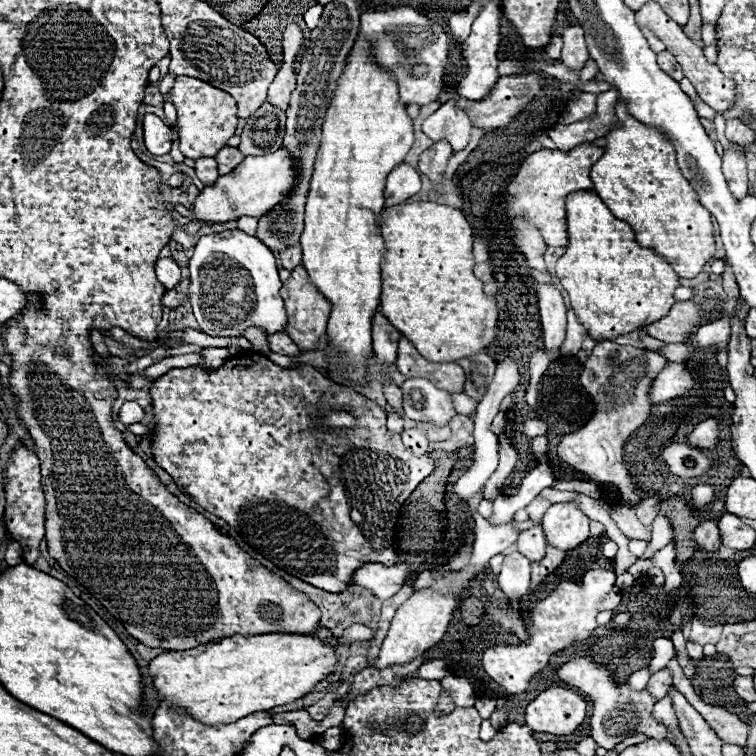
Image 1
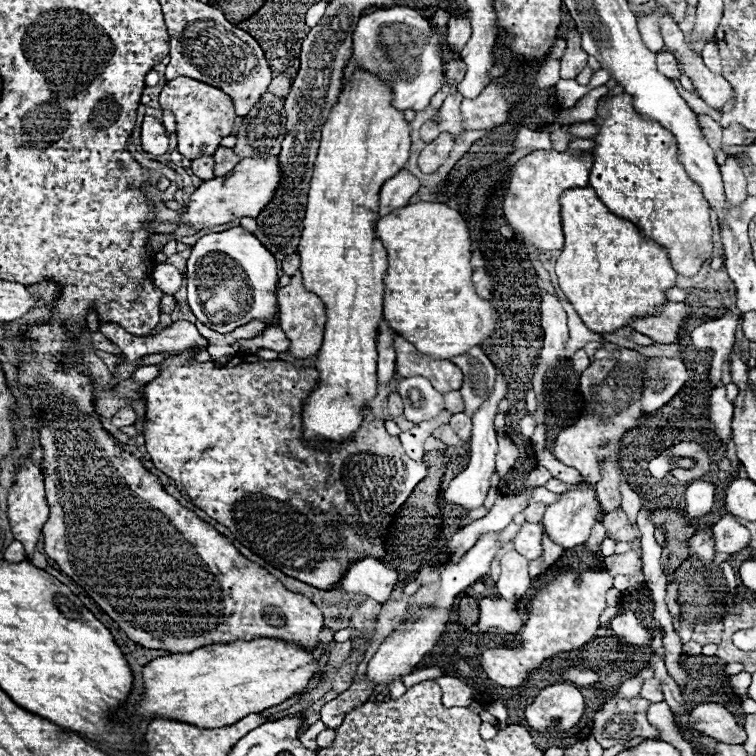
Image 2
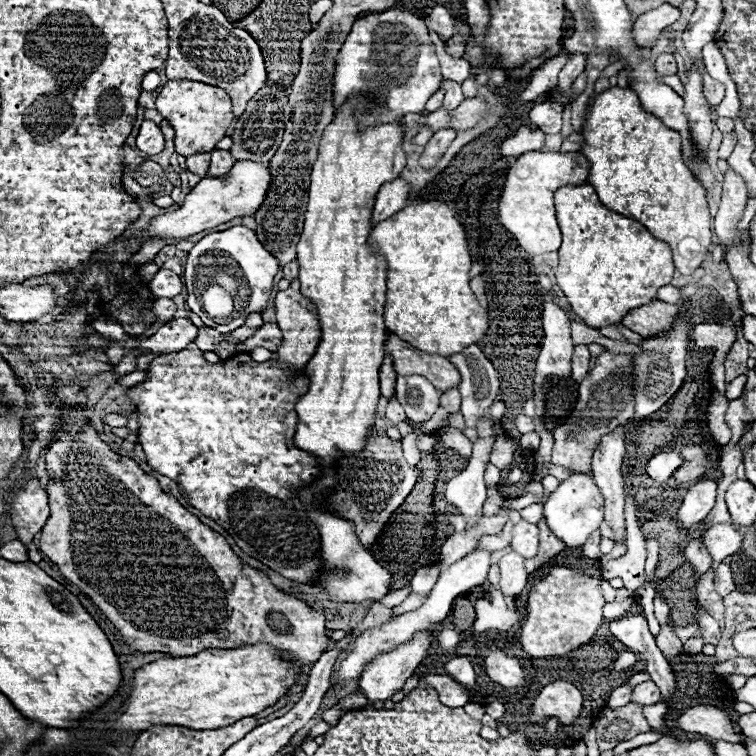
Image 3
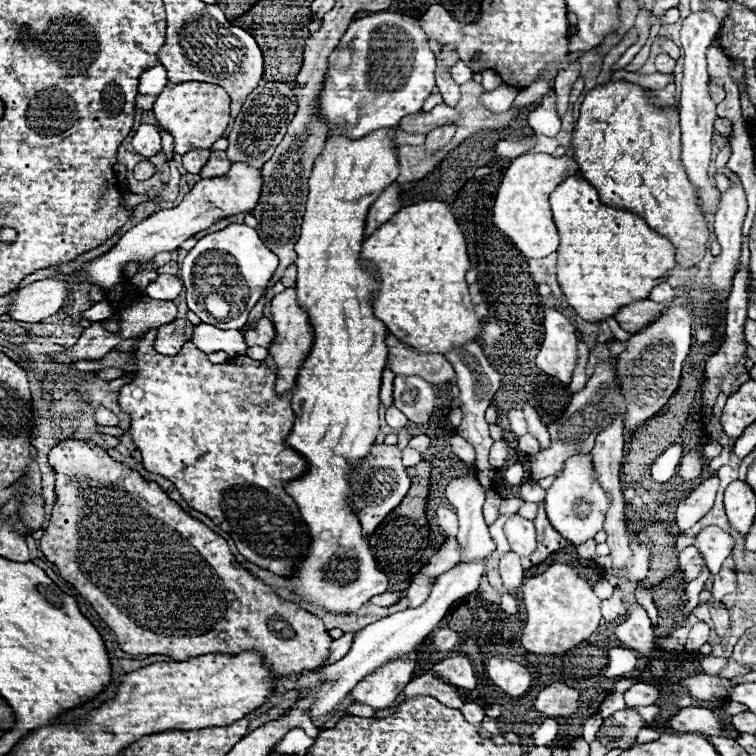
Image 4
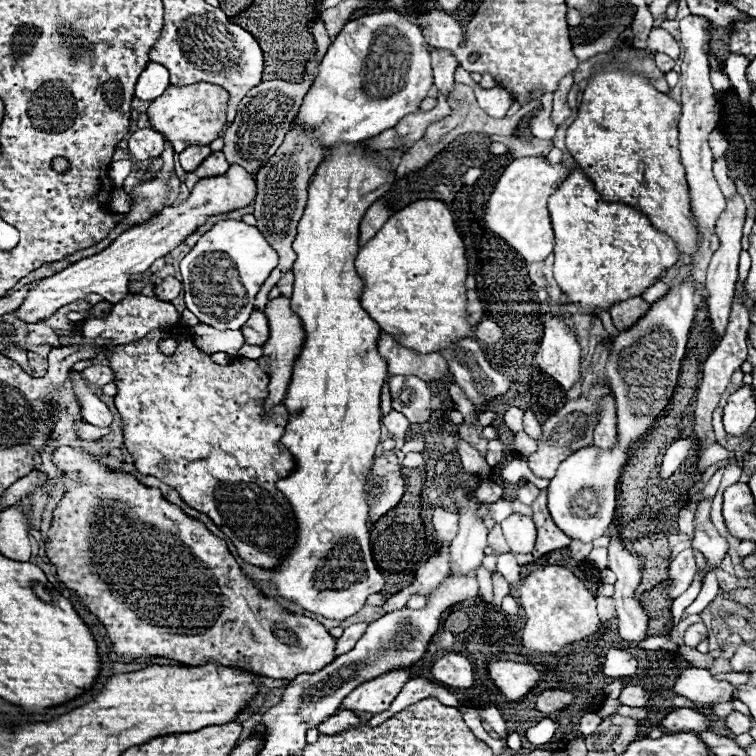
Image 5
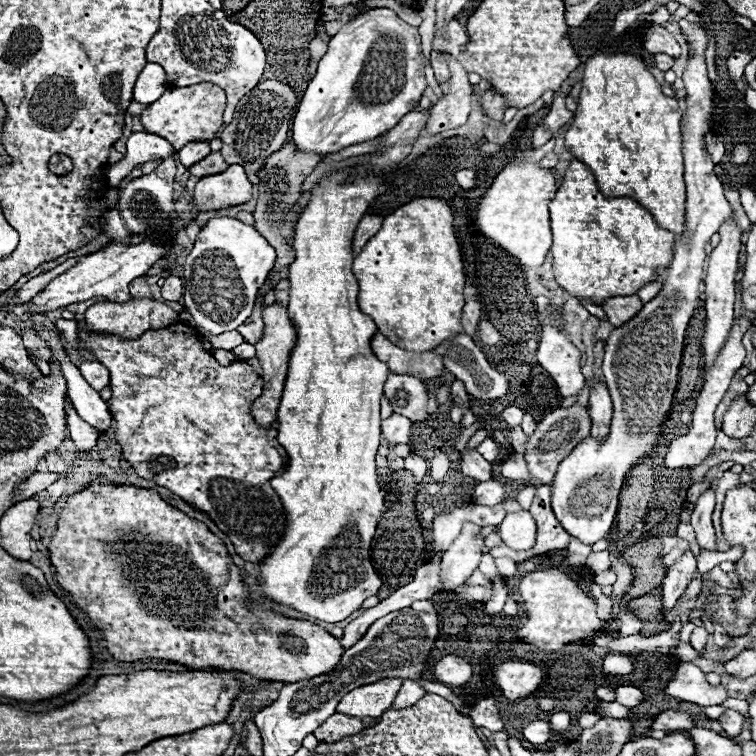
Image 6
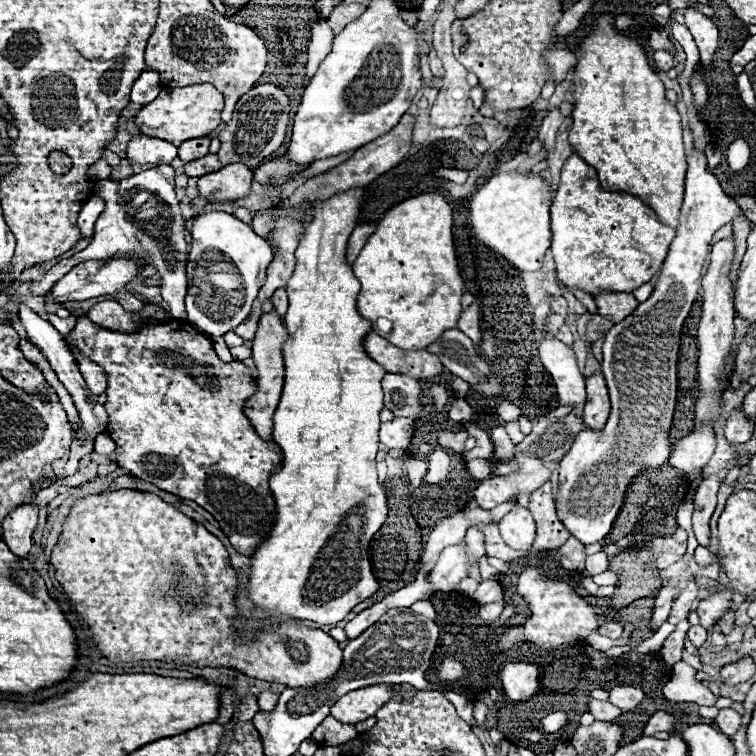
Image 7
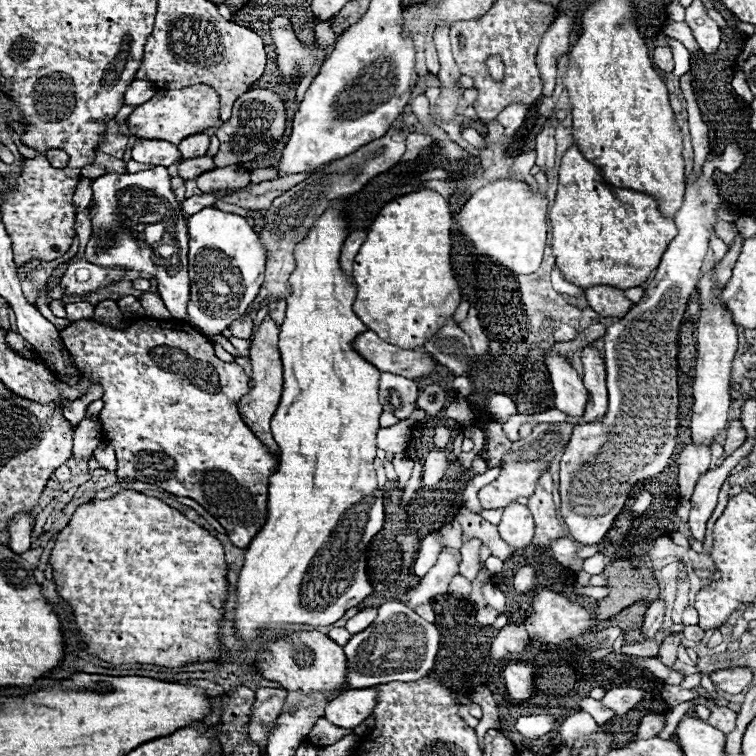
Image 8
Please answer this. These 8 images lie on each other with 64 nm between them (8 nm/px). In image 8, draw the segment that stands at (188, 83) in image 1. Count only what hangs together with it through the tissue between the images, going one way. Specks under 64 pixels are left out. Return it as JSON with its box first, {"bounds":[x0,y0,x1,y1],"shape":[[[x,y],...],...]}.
{"bounds":[130,84,218,144],"shape":[[[194,84],[180,90],[158,90],[158,94],[146,104],[138,106],[130,116],[130,134],[136,138],[148,140],[170,140],[172,144],[180,144],[186,136],[194,132],[204,132],[218,124],[218,94],[208,84]]]}

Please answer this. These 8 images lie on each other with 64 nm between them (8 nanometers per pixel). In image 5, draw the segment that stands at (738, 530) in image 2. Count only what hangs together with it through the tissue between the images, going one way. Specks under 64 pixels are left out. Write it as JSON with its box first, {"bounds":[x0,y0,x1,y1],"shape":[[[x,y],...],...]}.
{"bounds":[692,502,728,570],"shape":[[[700,502],[700,508],[696,512],[696,522],[694,522],[696,534],[692,540],[692,548],[702,552],[708,564],[712,566],[712,570],[716,570],[724,560],[724,556],[728,554],[728,542],[726,538],[720,536],[720,532],[716,532],[712,522],[708,520],[708,514],[710,514],[710,502]]]}

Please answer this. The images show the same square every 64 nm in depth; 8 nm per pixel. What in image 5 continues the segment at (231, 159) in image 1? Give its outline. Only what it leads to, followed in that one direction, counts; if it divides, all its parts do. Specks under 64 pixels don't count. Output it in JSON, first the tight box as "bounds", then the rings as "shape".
{"bounds":[194,152,230,176],"shape":[[[212,152],[196,170],[194,174],[200,176],[220,176],[222,172],[226,172],[226,168],[230,168],[230,164],[226,162],[222,152]]]}

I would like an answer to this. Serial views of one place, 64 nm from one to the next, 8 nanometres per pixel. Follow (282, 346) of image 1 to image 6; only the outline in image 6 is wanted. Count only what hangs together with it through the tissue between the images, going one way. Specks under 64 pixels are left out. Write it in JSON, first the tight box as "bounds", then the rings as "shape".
{"bounds":[238,300,264,344],"shape":[[[260,300],[256,302],[254,310],[252,310],[252,316],[238,328],[238,332],[244,336],[244,340],[248,344],[256,344],[260,338],[262,338],[262,332],[264,332],[264,324],[262,324],[262,304]]]}

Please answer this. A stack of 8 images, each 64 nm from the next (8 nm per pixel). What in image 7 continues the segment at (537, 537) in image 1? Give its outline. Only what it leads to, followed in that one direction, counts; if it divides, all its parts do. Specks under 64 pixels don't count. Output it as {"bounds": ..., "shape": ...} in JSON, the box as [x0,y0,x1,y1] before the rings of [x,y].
{"bounds":[498,506,536,550],"shape":[[[516,506],[498,522],[498,526],[500,526],[500,534],[504,542],[510,548],[530,550],[534,536],[536,536],[536,526],[534,526],[534,518],[528,512],[528,508]]]}

